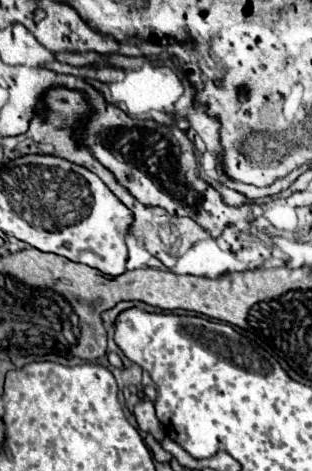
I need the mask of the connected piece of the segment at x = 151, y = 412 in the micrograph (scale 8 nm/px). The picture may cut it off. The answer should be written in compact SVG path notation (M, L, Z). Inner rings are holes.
M143 400L143 402L139 402L139 404L135 406L135 418L137 418L139 428L141 428L143 432L153 434L153 438L155 438L157 442L161 442L161 440L165 438L165 434L163 434L163 430L161 430L161 424L159 424L159 420L157 420L157 416L155 416L155 406L153 406L151 400Z

